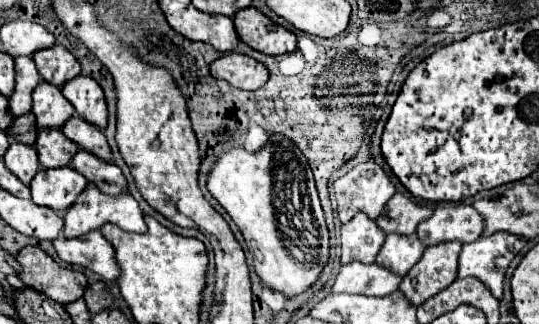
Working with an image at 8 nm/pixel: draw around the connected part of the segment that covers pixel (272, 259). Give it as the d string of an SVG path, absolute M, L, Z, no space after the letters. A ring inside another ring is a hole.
M270 135L268 145L256 153L248 153L246 149L230 149L228 153L222 153L208 175L208 191L242 231L244 241L254 257L254 269L264 287L286 297L296 297L318 281L330 257L330 237L316 193L312 169L306 157L290 139L282 135Z

